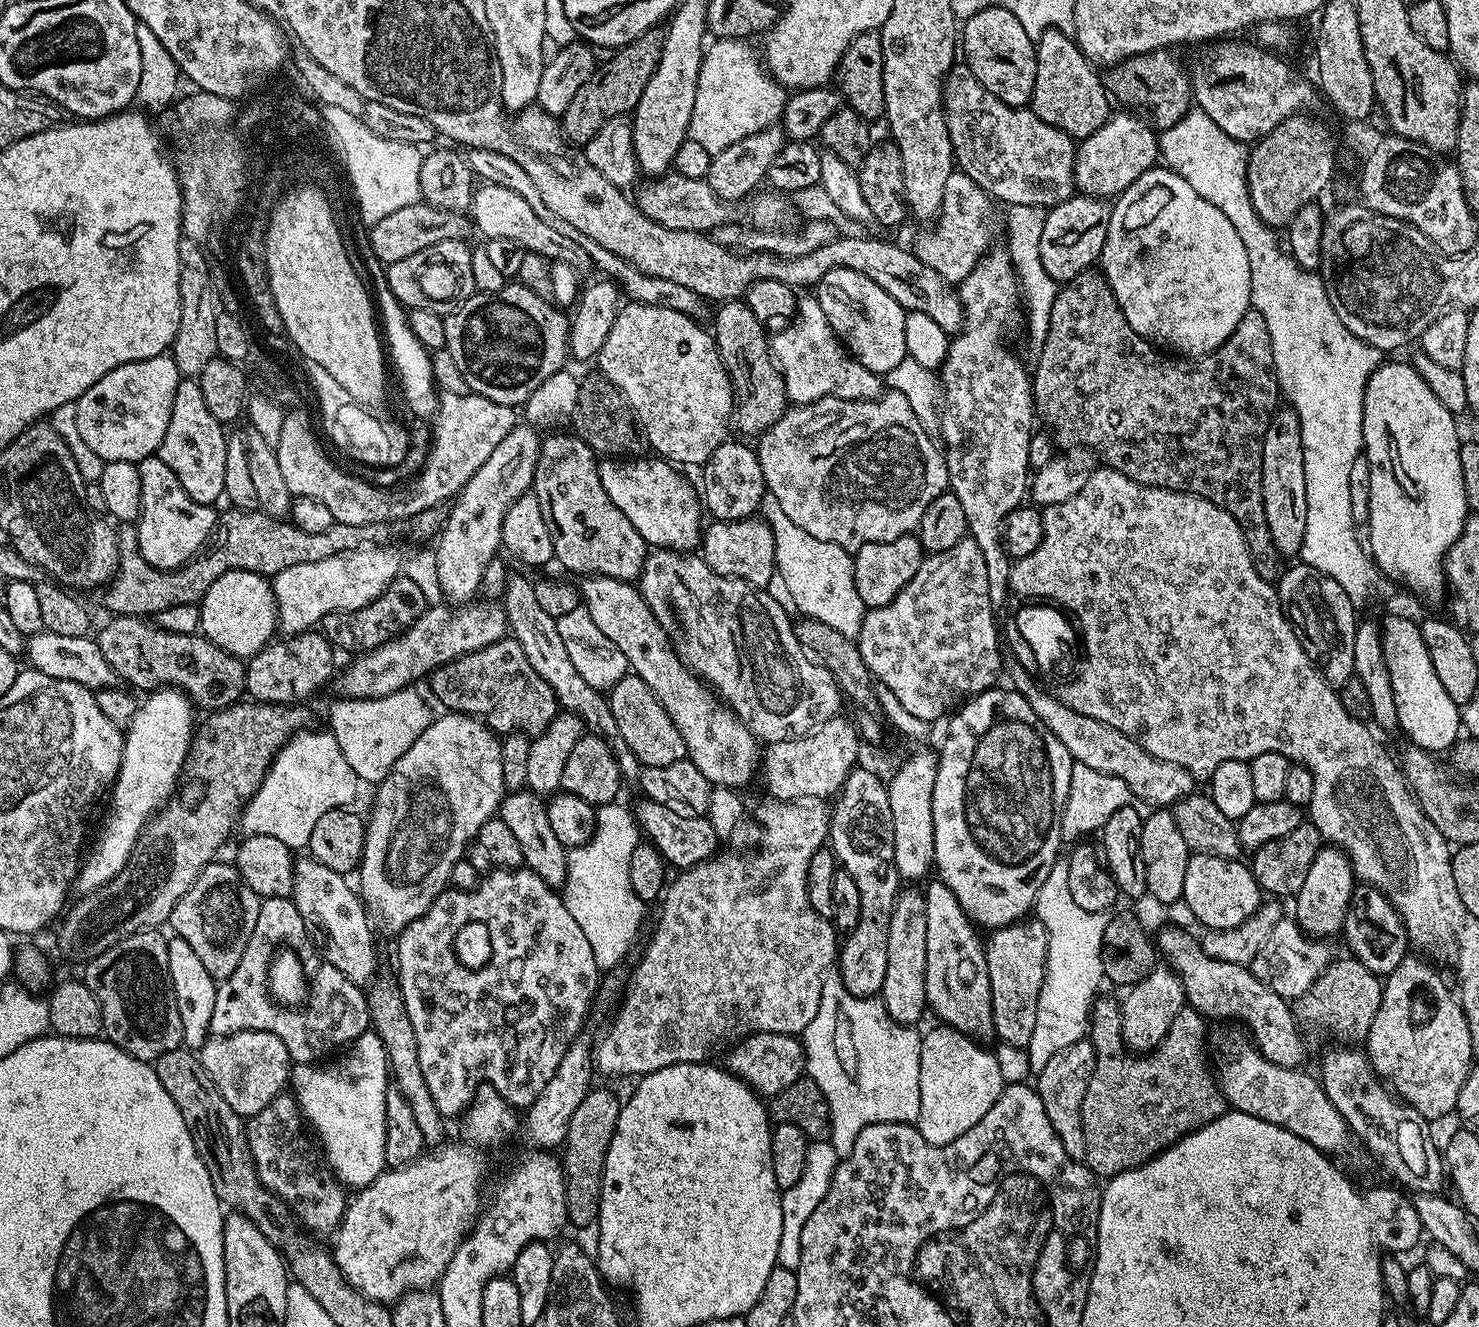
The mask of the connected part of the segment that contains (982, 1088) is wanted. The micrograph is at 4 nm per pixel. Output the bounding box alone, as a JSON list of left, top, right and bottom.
[919,1024,1006,1145]

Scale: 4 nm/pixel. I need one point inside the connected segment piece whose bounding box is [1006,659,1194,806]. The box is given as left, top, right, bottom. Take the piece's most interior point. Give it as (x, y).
(1091, 743)

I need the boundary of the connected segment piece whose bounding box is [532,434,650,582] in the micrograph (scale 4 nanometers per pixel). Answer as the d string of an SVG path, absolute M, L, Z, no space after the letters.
M548 434L543 437L540 445L540 453L538 454L538 466L536 467L536 476L532 479L532 488L535 491L538 502L542 506L542 514L546 518L546 526L550 530L550 538L554 542L554 560L558 565L569 568L572 572L580 572L581 577L585 576L605 576L606 578L614 578L615 580L623 580L632 582L639 577L640 572L644 569L644 563L650 551L650 545L644 541L642 534L638 534L638 530L634 530L634 522L630 522L630 518L626 518L626 514L622 514L622 510L618 510L618 506L614 506L614 502L610 502L610 494L606 494L606 490L602 486L602 478L600 477L600 469L598 467L598 456L593 452L592 448L586 442L579 439L575 434L569 436L552 436L556 434Z

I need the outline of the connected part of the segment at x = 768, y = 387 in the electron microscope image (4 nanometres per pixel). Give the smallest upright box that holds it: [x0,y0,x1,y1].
[714,298,788,438]

